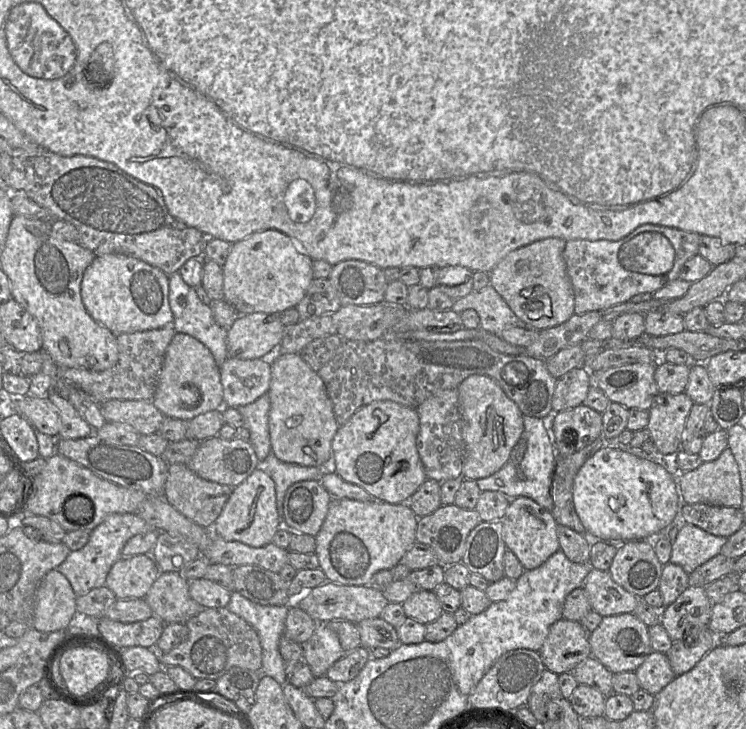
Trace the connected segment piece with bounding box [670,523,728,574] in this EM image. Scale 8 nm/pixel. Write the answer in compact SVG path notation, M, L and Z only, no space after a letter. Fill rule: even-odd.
M686 523L672 543L670 562L681 566L689 574L700 565L720 554L728 538L715 536Z

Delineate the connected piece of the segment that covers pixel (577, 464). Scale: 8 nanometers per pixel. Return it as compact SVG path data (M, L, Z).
M603 436L578 452L565 457L558 457L550 488L553 500L551 514L557 524L567 526L581 535L587 532L574 508L572 497L574 478L587 458L599 449L607 447L651 461L651 456L644 454L644 450L639 447L624 445L618 440L618 437L605 438Z

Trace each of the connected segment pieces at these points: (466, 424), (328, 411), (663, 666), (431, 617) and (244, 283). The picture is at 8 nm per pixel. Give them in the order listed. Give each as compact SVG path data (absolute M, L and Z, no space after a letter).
M470 375L458 385L457 391L465 444L462 479L477 480L494 474L508 462L513 447L523 434L524 415L489 376Z
M278 348L263 358L271 362L269 432L272 452L282 462L301 466L330 467L332 440L340 427L333 403L321 377L299 354L280 355Z
M652 651L635 670L640 688L656 695L675 677L665 653Z
M417 590L402 605L406 617L425 625L438 619L444 612L433 590Z
M275 229L254 232L231 246L226 262L222 266L223 300L232 305L240 315L259 312L276 314L295 308L314 279L312 261L313 259L300 250L286 234Z

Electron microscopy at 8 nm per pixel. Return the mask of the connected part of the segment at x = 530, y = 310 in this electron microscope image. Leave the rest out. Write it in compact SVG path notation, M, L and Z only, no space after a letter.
M548 237L508 253L490 272L490 285L511 310L531 328L538 331L558 326L574 313L574 290L566 270L566 241Z

